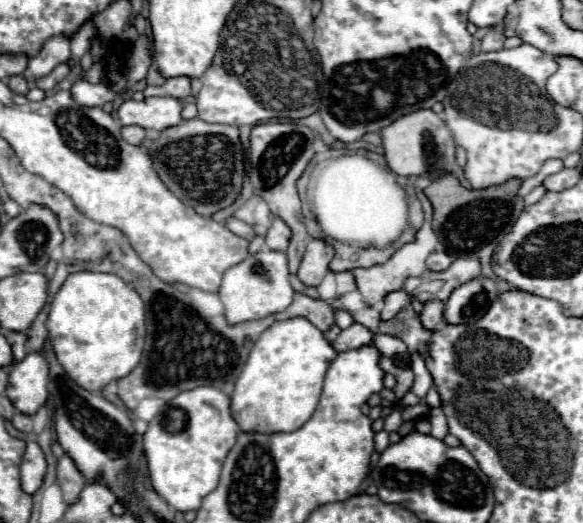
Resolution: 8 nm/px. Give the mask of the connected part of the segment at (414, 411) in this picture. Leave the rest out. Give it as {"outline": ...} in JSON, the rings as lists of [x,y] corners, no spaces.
{"outline":[[[414,405],[414,407],[406,407],[404,411],[402,411],[402,419],[410,419],[410,421],[414,421],[414,419],[420,419],[420,417],[426,417],[428,415],[428,407],[426,405]]]}

